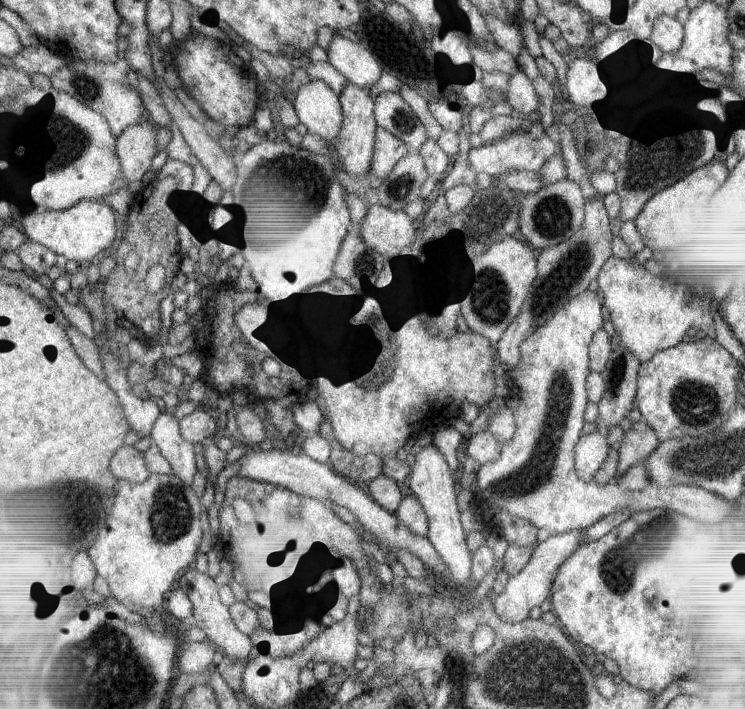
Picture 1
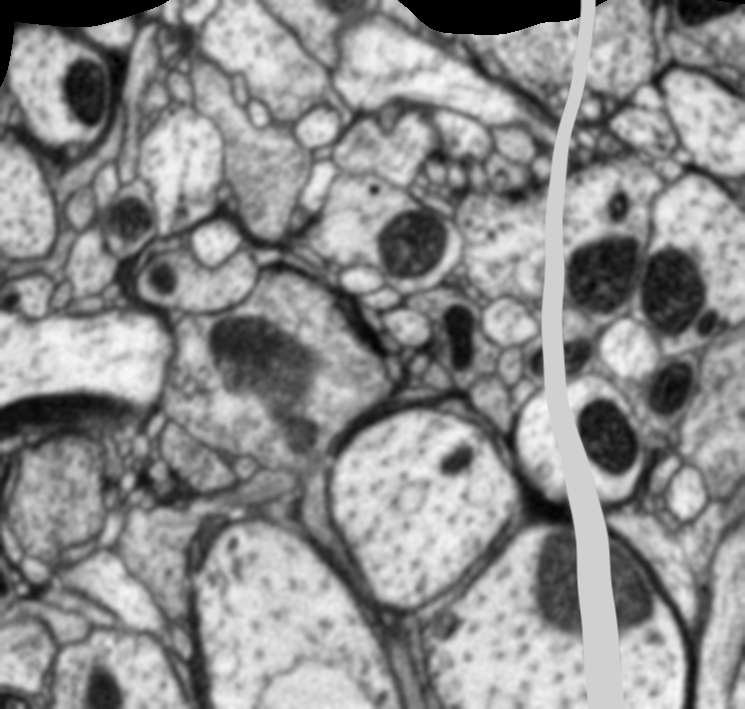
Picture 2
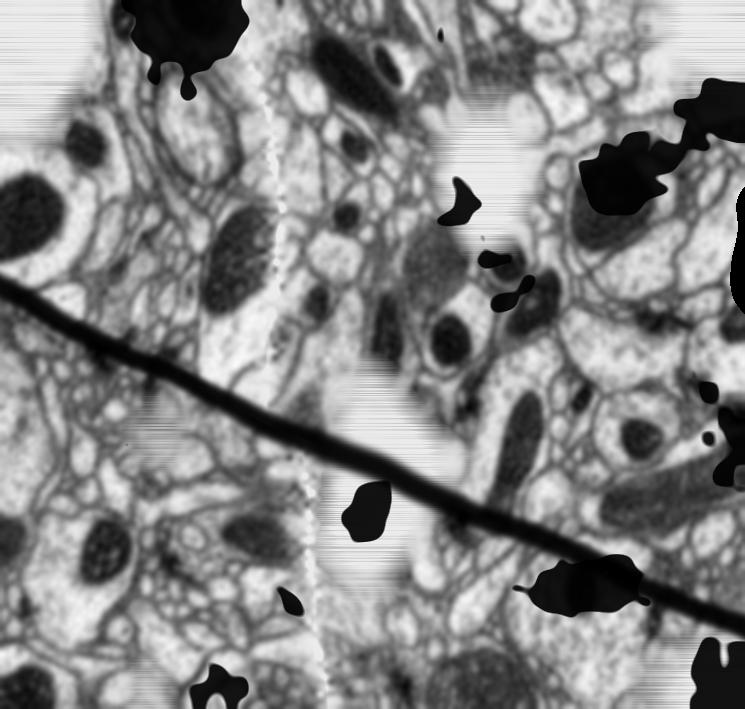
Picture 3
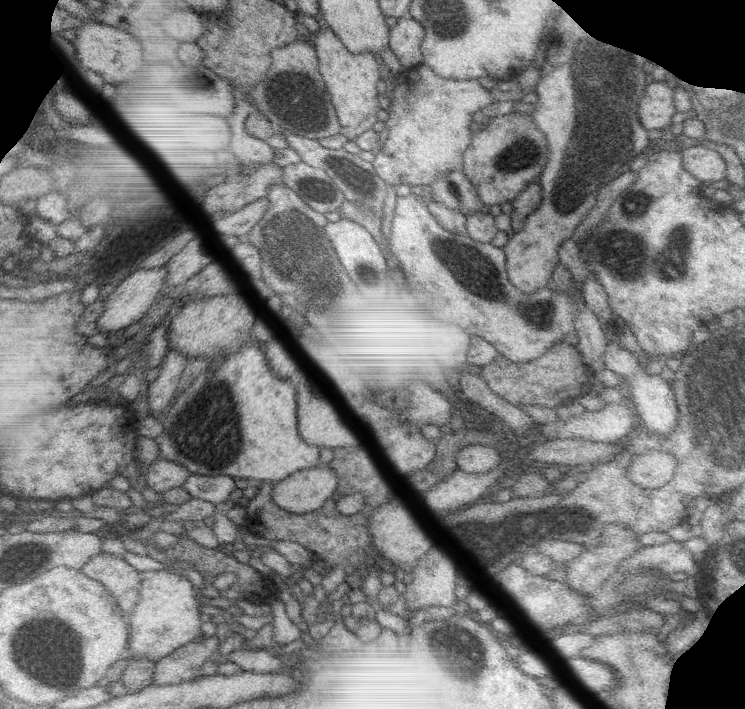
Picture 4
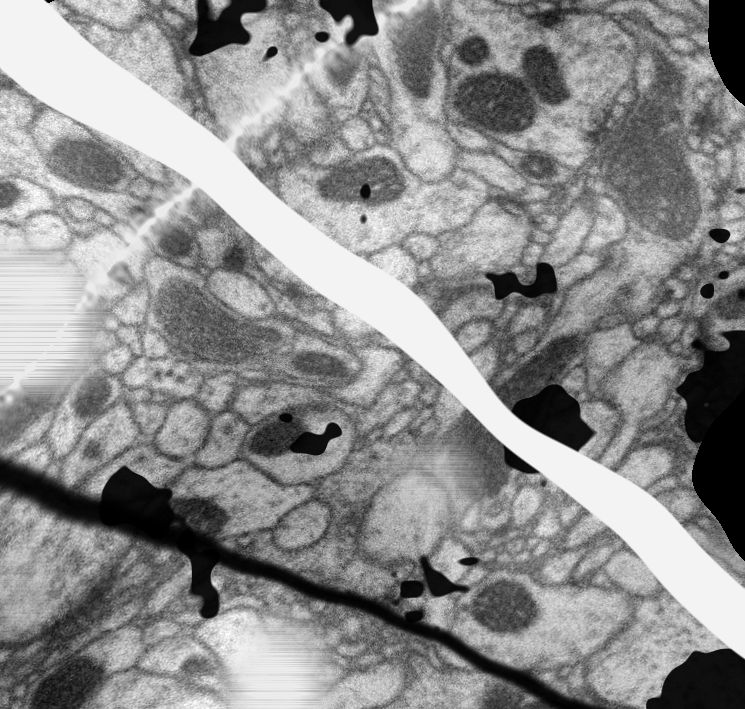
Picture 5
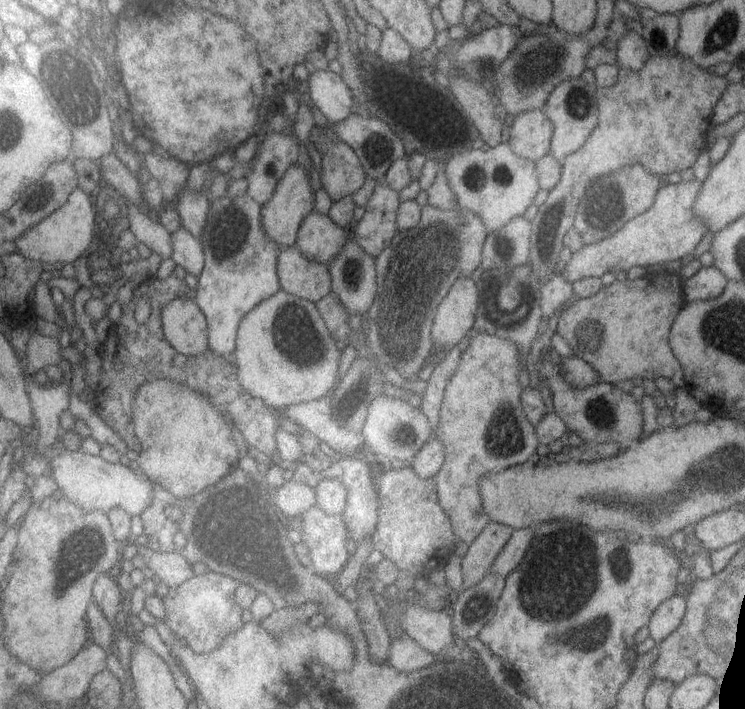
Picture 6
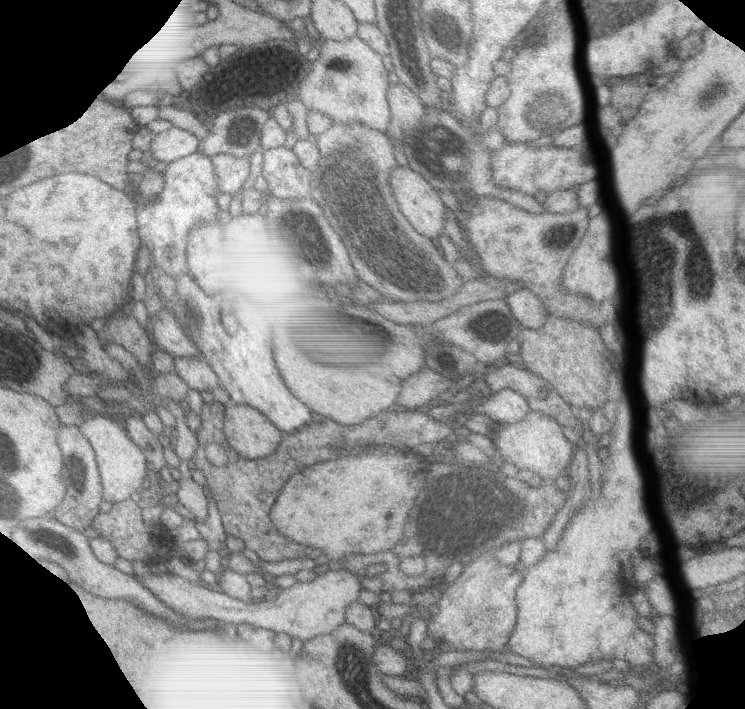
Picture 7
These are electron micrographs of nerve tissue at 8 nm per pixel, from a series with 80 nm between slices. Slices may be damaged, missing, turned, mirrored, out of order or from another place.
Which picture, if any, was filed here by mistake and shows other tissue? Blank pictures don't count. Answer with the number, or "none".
2

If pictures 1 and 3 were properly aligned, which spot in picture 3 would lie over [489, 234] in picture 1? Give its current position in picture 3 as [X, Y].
[445, 271]

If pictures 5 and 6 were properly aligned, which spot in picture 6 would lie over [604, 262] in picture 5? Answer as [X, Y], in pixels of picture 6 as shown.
[373, 637]

